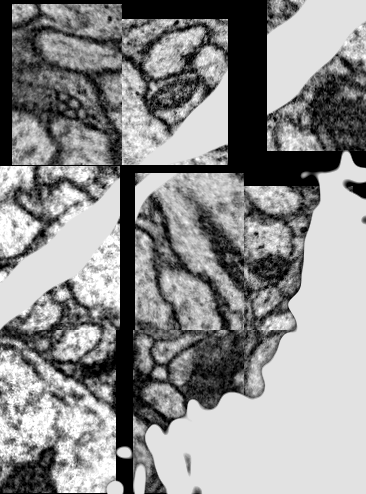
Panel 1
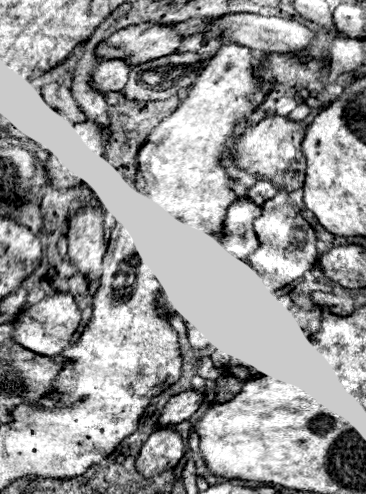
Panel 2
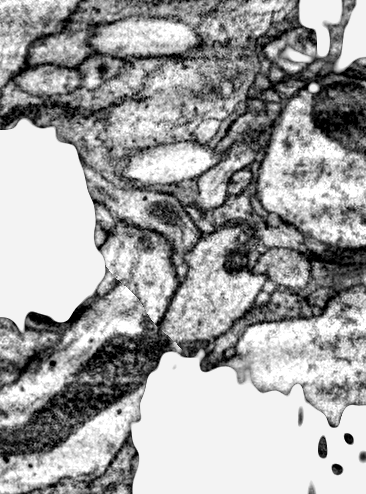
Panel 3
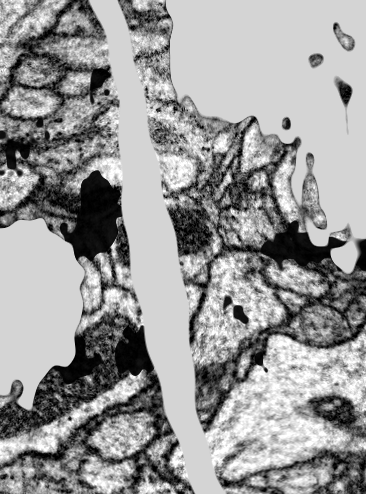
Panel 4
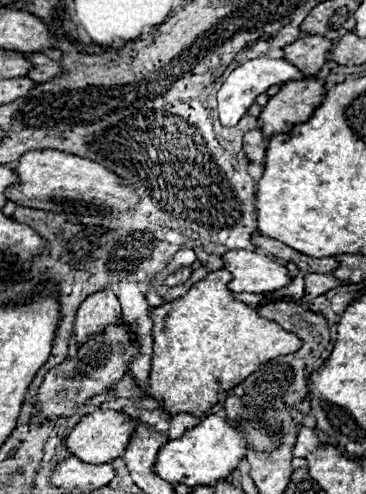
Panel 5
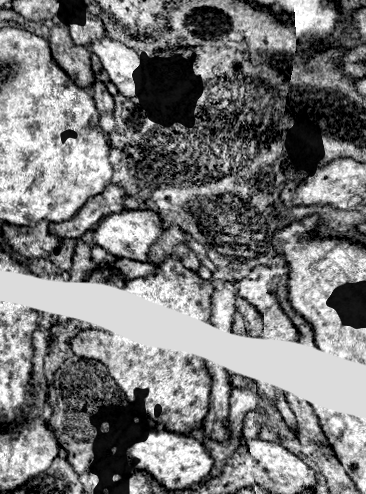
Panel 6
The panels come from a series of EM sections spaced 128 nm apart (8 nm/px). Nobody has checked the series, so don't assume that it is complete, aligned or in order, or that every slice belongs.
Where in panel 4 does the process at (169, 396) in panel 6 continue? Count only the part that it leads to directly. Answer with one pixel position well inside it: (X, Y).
(240, 299)

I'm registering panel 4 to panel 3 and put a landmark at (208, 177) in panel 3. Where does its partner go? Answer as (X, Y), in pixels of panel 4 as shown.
(228, 187)

